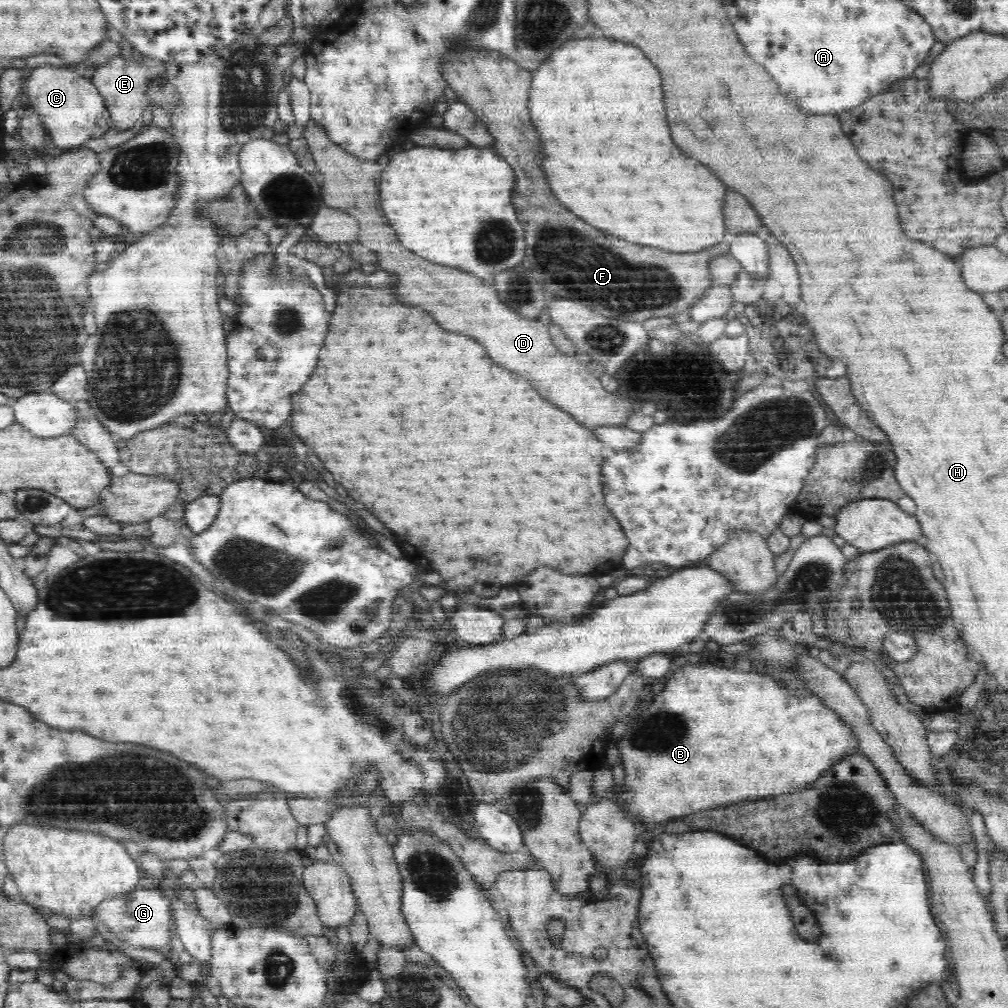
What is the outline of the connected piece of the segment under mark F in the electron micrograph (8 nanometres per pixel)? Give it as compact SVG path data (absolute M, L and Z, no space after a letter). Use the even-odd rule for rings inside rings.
M472 50L452 52L448 54L448 62L444 62L443 80L448 82L457 100L466 103L486 126L493 139L490 147L506 159L515 171L511 203L515 206L525 232L526 266L538 272L538 280L550 296L564 296L564 298L576 298L582 303L588 302L588 306L594 306L596 310L600 308L600 312L608 310L608 316L618 316L626 322L642 323L648 318L684 314L684 311L697 303L712 286L710 262L716 257L729 253L729 240L694 254L672 254L658 248L652 250L650 246L636 246L626 240L614 238L606 232L602 234L602 230L586 224L582 218L566 210L542 176L543 143L540 132L536 131L531 123L528 108L533 73L522 70L516 64L516 61L504 56L504 53L484 54L484 50L476 50L476 54L472 54Z

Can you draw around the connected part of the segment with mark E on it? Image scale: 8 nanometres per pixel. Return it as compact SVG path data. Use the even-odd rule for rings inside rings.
M112 58L93 72L92 82L96 90L99 90L100 96L104 98L104 104L112 117L113 128L116 128L118 132L127 131L140 121L146 108L151 108L146 90L146 86L150 84L148 80L154 80L156 76L162 76L165 72L165 63L161 63L156 58L144 60L142 64L132 60Z

